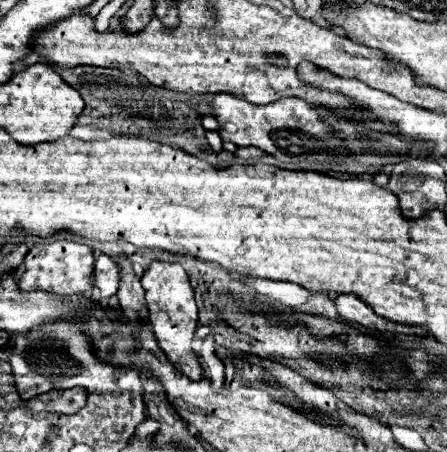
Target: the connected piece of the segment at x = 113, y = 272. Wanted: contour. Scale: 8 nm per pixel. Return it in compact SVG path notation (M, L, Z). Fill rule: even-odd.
M100 255L96 259L96 269L94 269L94 285L100 289L100 301L108 301L112 295L116 295L118 283L120 283L118 263L106 255Z

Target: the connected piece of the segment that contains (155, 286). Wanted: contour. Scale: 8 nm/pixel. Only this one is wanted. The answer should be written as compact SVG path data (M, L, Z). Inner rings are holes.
M154 261L142 277L142 287L146 291L146 303L150 309L150 325L156 335L160 349L166 353L168 361L180 369L188 379L196 381L204 377L204 369L196 351L192 349L192 339L198 327L198 307L194 301L194 289L188 281L186 271L178 263Z

